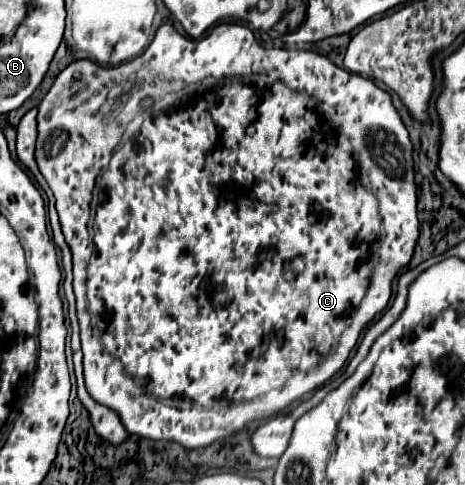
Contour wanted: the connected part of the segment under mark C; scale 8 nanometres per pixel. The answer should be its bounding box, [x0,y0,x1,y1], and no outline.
[36,23,418,449]

